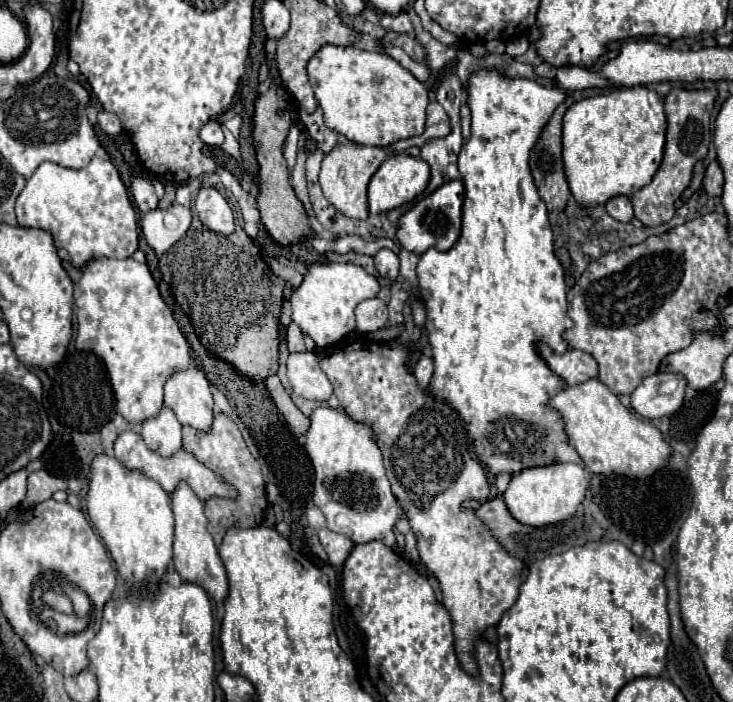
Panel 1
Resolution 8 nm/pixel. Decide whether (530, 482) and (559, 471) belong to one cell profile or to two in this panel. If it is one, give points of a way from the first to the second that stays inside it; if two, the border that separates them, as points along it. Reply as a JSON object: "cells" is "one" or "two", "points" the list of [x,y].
{"cells":"one","points":[[556,468]]}

